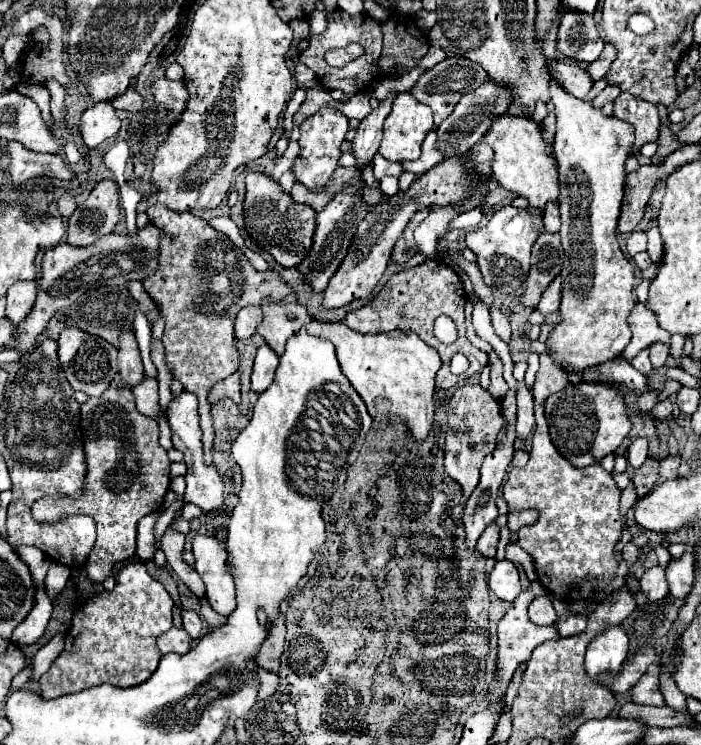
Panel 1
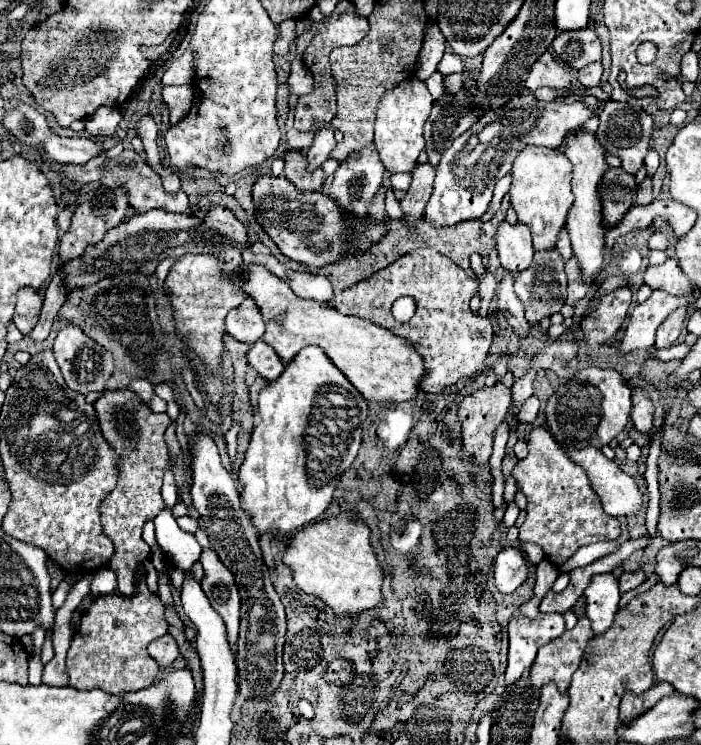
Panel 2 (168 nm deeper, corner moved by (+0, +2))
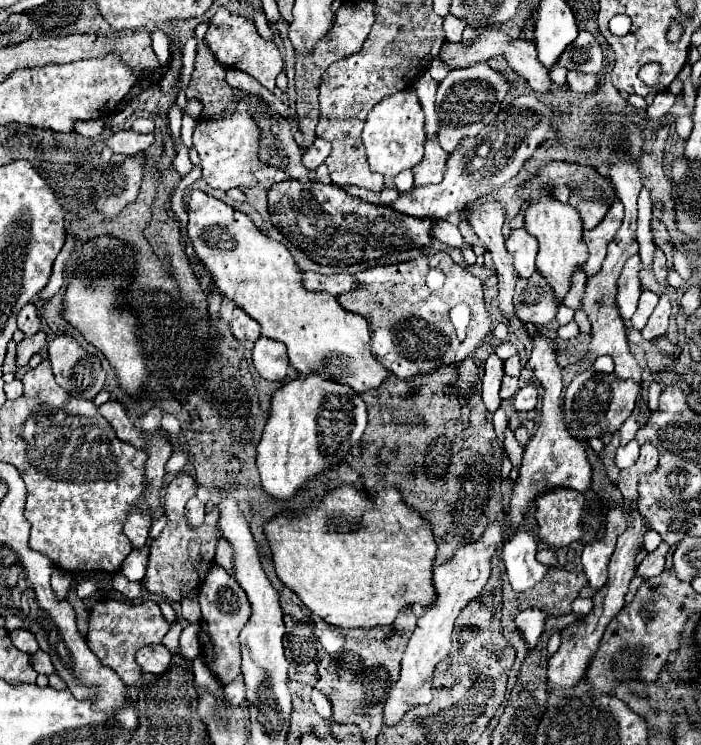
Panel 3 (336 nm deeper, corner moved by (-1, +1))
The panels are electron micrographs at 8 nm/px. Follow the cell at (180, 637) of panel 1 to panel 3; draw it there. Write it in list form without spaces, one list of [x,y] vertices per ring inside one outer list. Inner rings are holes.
[[[161,643],[139,649],[135,657],[137,657],[135,661],[143,673],[155,673],[155,675],[161,675],[169,667],[169,661],[171,661],[167,647]]]

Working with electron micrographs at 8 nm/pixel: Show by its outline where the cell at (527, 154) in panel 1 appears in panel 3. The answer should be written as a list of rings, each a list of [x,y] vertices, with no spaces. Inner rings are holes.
[[[541,197],[541,201],[527,205],[525,209],[525,229],[537,237],[539,253],[537,253],[537,271],[545,277],[545,281],[551,285],[555,293],[555,301],[561,303],[565,295],[569,293],[571,279],[577,267],[583,267],[587,261],[587,245],[583,241],[583,225],[579,221],[577,209],[571,209],[571,205],[561,205],[555,197]]]

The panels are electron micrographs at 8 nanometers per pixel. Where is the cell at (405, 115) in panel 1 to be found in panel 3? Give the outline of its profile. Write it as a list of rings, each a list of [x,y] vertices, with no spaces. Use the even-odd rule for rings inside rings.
[[[405,89],[393,97],[385,97],[385,101],[379,101],[367,115],[361,137],[371,171],[393,179],[403,169],[415,167],[423,157],[425,143],[425,113],[419,105],[417,93],[413,89]]]

